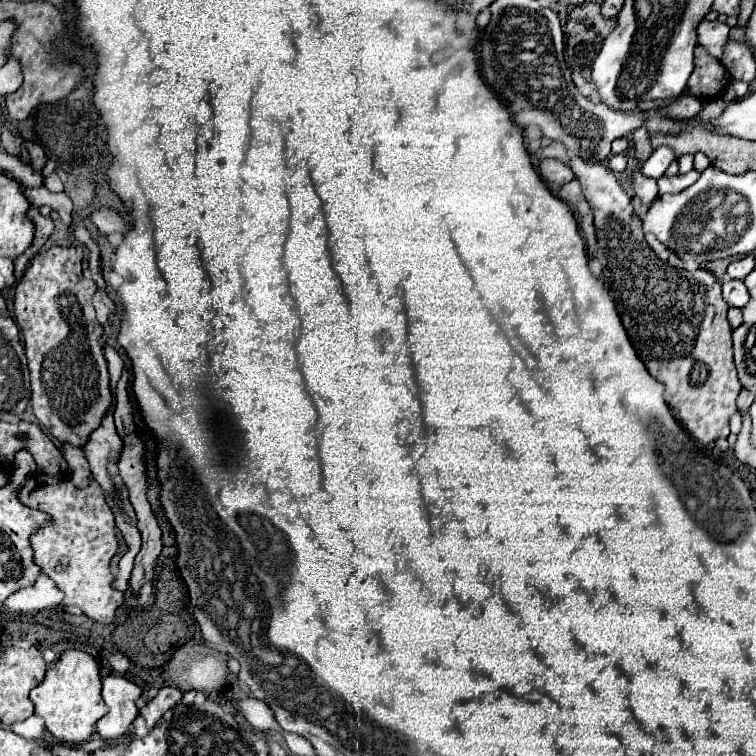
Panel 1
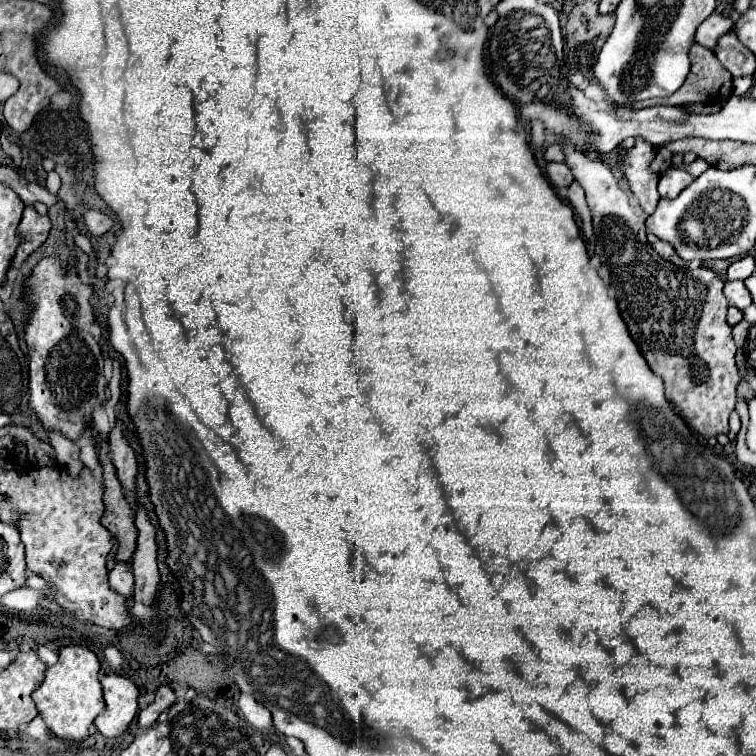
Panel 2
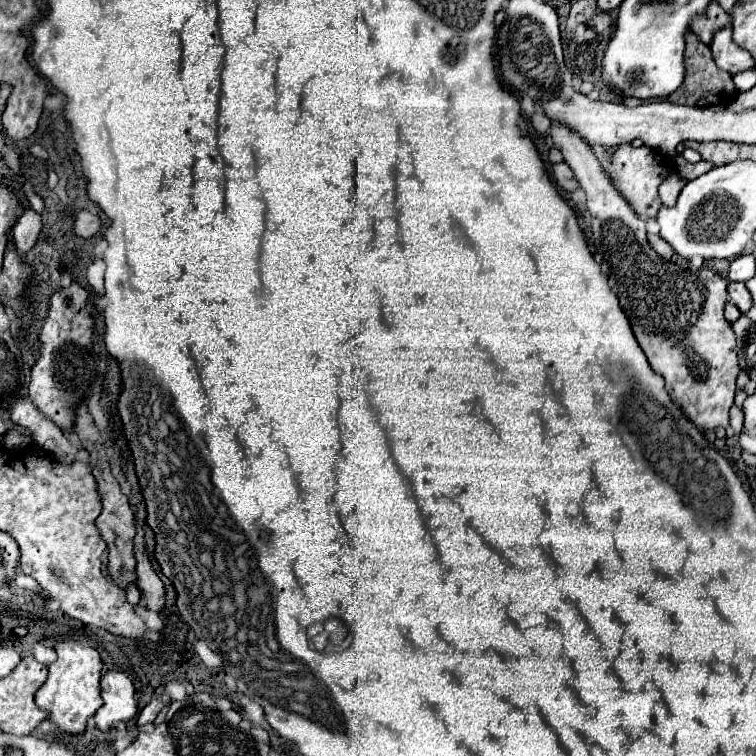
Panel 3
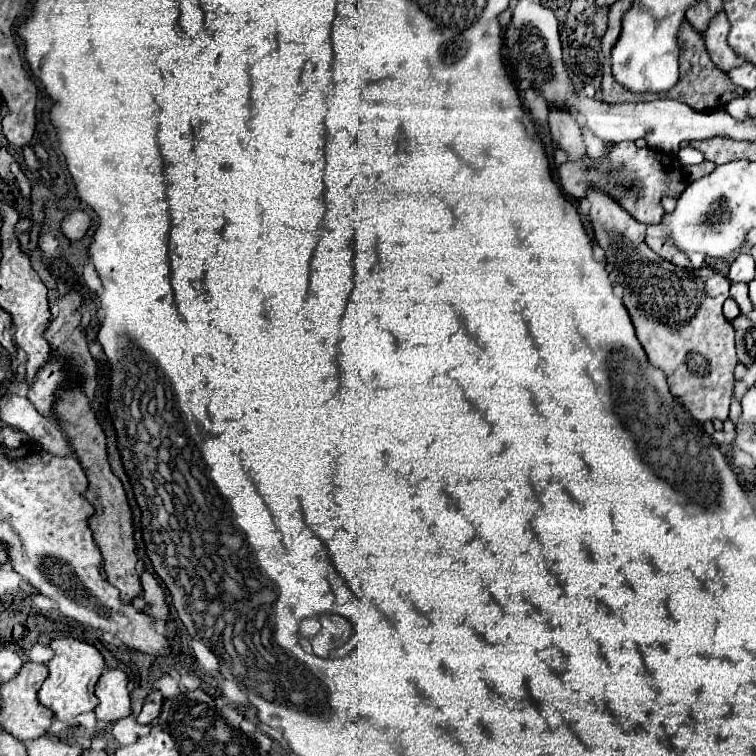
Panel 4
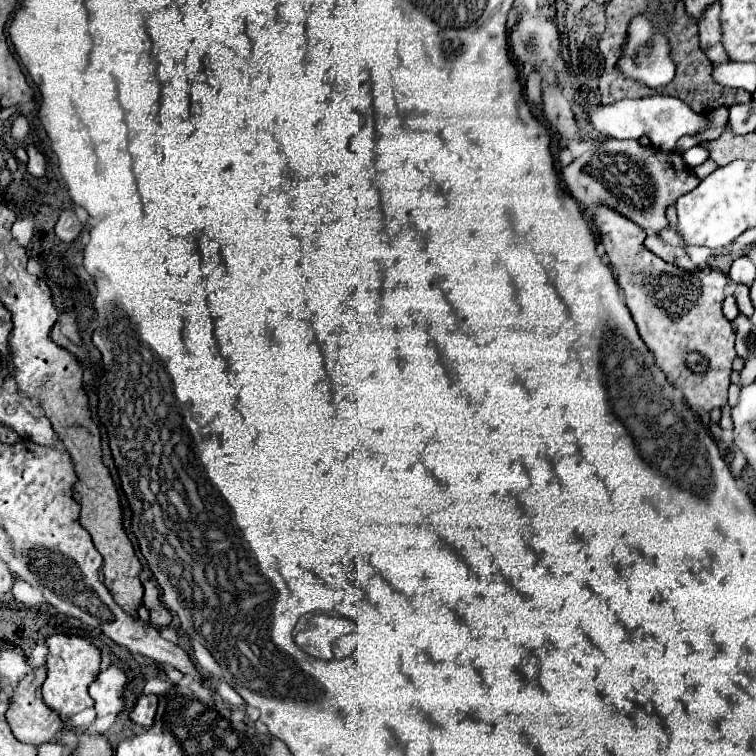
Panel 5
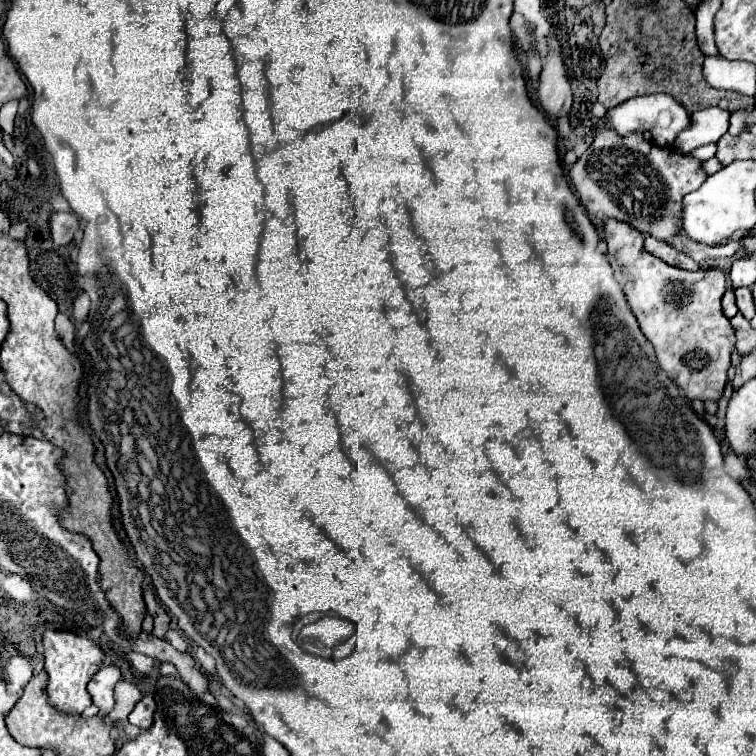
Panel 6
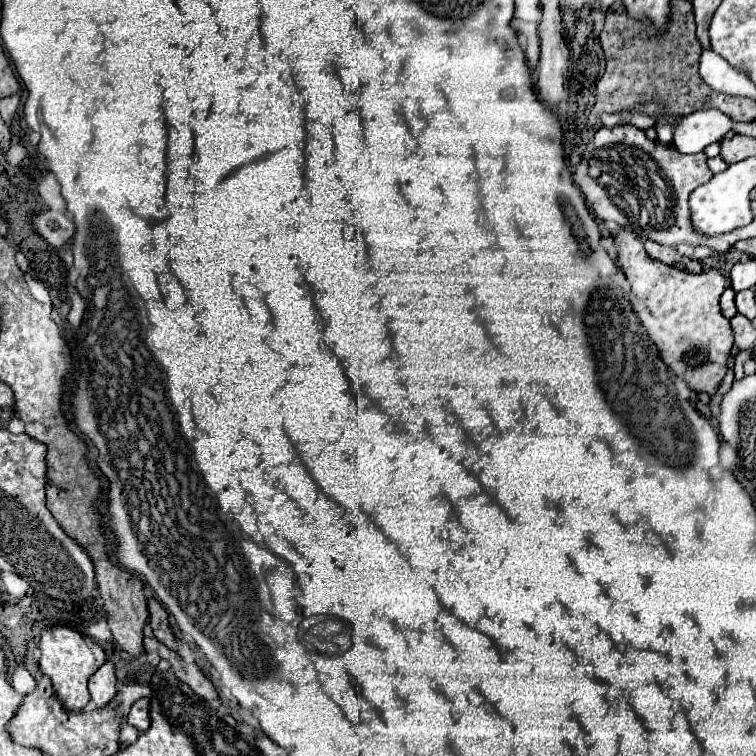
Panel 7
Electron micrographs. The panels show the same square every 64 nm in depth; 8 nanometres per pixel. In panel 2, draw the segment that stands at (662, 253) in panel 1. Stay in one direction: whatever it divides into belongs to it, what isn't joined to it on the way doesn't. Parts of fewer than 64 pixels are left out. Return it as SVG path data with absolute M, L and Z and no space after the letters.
M648 232L648 242L652 244L652 248L664 258L664 260L668 260L670 256L674 256L676 252L674 252L674 248L668 244L668 242L664 242L664 240L660 240L660 238L656 238L652 232Z

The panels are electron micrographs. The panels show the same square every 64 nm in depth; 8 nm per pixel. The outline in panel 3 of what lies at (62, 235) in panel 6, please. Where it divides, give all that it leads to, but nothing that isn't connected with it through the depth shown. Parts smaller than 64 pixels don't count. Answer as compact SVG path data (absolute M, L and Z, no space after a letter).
M80 210L74 218L74 226L72 226L74 234L80 238L92 238L94 234L98 234L102 230L100 226L100 218L96 214L90 214L88 210Z

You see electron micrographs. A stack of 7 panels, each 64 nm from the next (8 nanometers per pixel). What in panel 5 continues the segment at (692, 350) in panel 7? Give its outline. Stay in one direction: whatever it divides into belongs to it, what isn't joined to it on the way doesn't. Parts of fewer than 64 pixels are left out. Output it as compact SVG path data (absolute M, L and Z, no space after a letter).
M598 208L596 210L596 226L600 230L600 240L606 246L606 254L610 258L610 264L614 266L616 280L626 296L626 306L630 308L634 322L638 326L638 332L646 346L654 352L658 368L666 374L668 382L674 384L674 388L680 388L684 394L684 400L698 412L698 410L712 410L712 408L724 408L728 400L728 386L730 386L730 372L732 372L732 360L736 358L734 350L734 330L726 316L722 314L722 300L732 294L734 284L726 274L722 274L716 268L704 268L686 272L682 268L676 268L674 264L668 264L660 260L656 254L644 248L646 232L632 224L632 220L620 216L618 212L612 212L610 208Z

